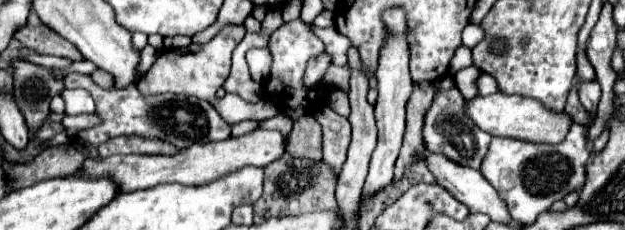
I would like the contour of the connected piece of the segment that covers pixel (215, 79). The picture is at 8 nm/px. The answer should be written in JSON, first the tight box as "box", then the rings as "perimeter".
{"box":[137,26,243,104],"perimeter":[[[225,26],[211,42],[203,46],[191,44],[179,50],[163,50],[149,72],[137,82],[137,88],[141,90],[141,94],[189,94],[213,104],[217,88],[221,88],[229,76],[231,54],[235,46],[243,40],[243,36],[243,26]]]}

